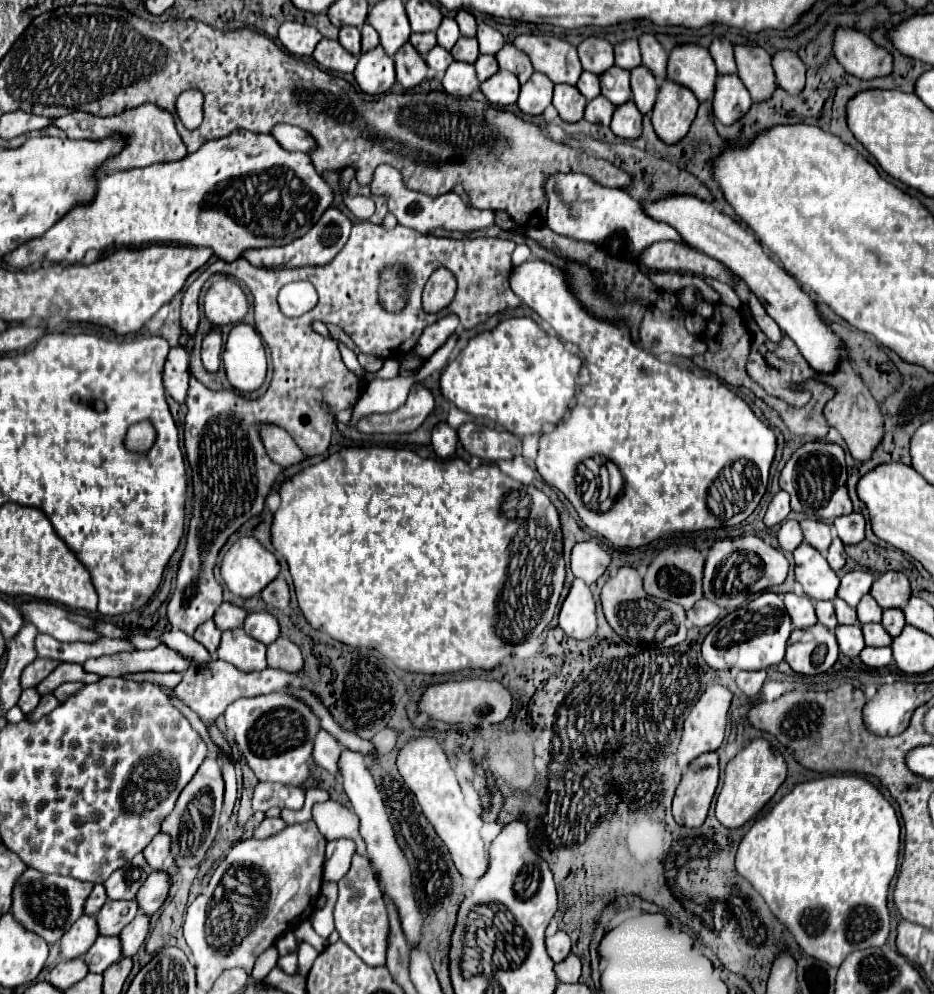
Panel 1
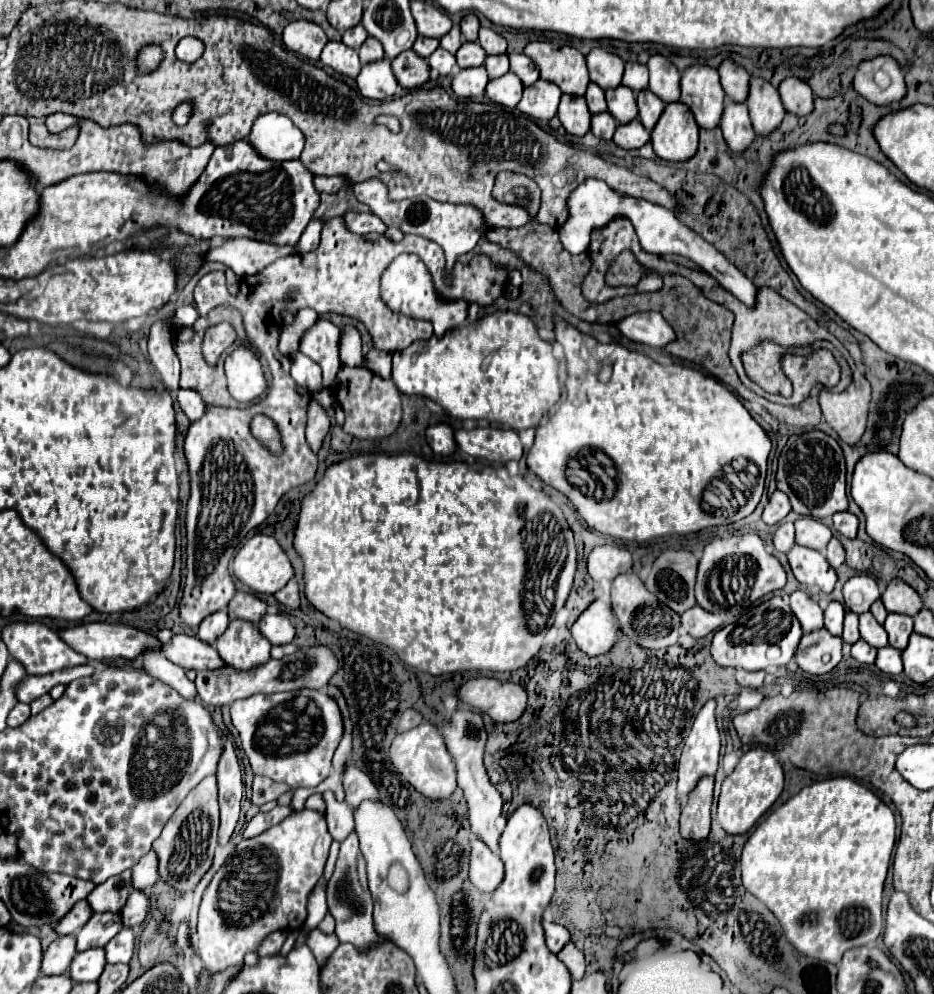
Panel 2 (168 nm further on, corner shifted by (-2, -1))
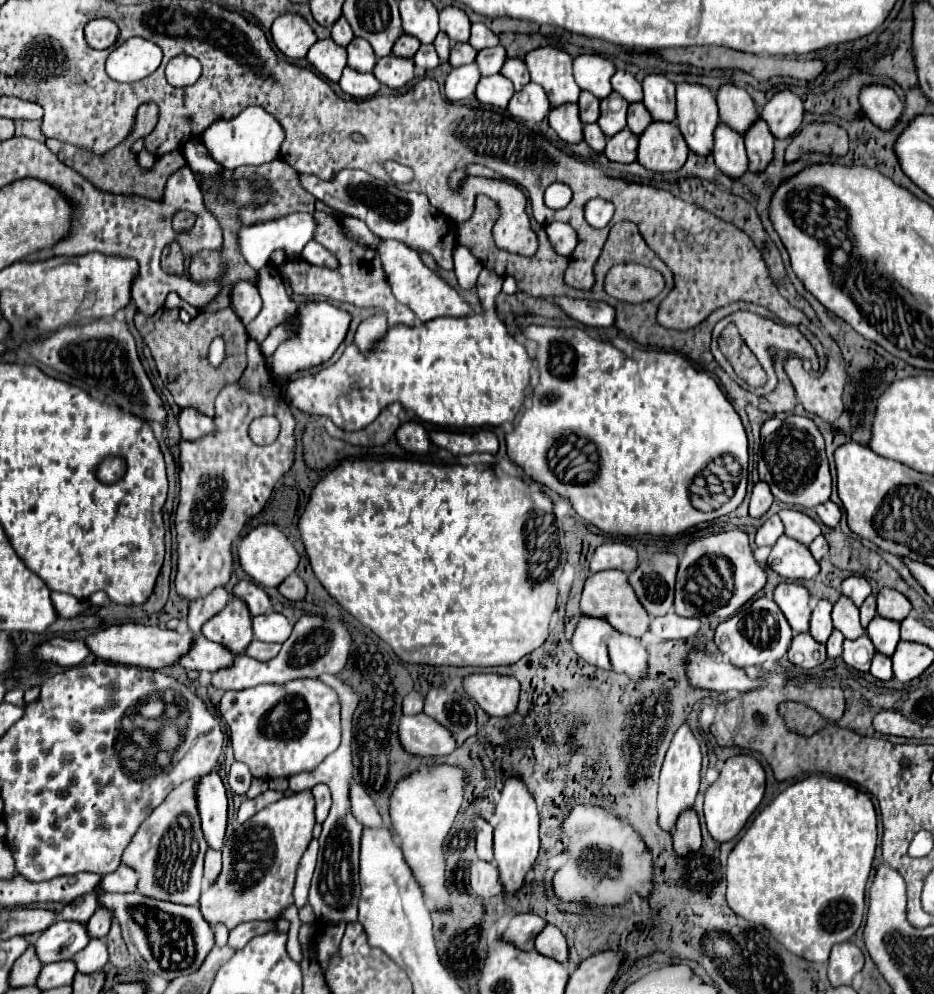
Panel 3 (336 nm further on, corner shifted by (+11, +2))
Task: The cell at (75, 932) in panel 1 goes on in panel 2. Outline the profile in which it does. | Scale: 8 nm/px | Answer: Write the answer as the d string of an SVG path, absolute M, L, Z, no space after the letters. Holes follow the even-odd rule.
M60 936L56 938L42 956L42 968L40 972L44 976L58 976L64 974L70 966L70 960L74 958L74 936Z

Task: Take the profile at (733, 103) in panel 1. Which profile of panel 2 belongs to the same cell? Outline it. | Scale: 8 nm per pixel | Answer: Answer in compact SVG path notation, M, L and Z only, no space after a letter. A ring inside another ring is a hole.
M726 102L720 126L722 126L722 136L724 136L724 140L732 152L742 154L744 150L748 150L748 146L756 138L752 124L750 124L746 104Z

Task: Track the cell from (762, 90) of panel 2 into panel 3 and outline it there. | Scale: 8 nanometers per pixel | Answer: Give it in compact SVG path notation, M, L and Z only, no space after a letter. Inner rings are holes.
M759 117L749 131L745 131L745 147L749 157L749 169L761 171L773 159L773 135L769 133L769 125Z

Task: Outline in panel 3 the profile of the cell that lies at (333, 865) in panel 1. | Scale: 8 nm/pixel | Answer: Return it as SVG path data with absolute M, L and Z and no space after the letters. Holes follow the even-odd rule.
M315 785L311 789L311 793L315 797L315 819L317 819L317 823L323 823L325 817L329 815L329 809L331 809L329 787L327 785Z

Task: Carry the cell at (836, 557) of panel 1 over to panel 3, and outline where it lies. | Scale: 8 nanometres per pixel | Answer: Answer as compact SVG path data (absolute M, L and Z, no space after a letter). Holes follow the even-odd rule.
M819 535L819 537L809 545L809 549L811 549L811 555L815 557L815 561L821 561L821 559L827 555L829 545L827 545L825 537L823 537L823 535Z

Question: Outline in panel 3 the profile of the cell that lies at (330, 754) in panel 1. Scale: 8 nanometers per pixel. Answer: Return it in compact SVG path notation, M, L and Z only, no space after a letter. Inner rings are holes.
M355 781L351 783L351 789L349 789L349 801L351 801L351 813L359 823L363 823L365 827L379 827L381 825L381 815L375 807L373 799Z

